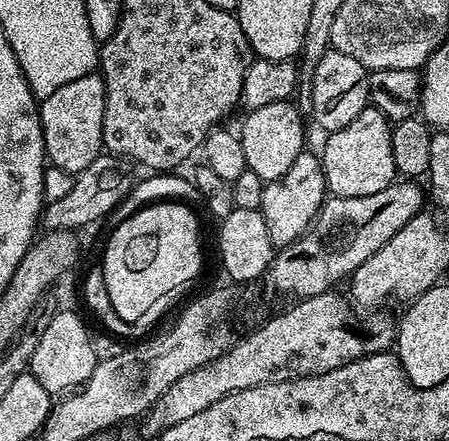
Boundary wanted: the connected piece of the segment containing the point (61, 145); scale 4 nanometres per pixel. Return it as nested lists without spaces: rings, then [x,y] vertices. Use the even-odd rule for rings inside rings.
[[[94,71],[83,75],[83,79],[74,79],[59,87],[50,97],[44,98],[39,105],[41,111],[41,126],[43,127],[43,143],[45,156],[49,165],[59,167],[74,175],[81,173],[103,153],[103,111],[105,110],[105,80],[100,72]]]

